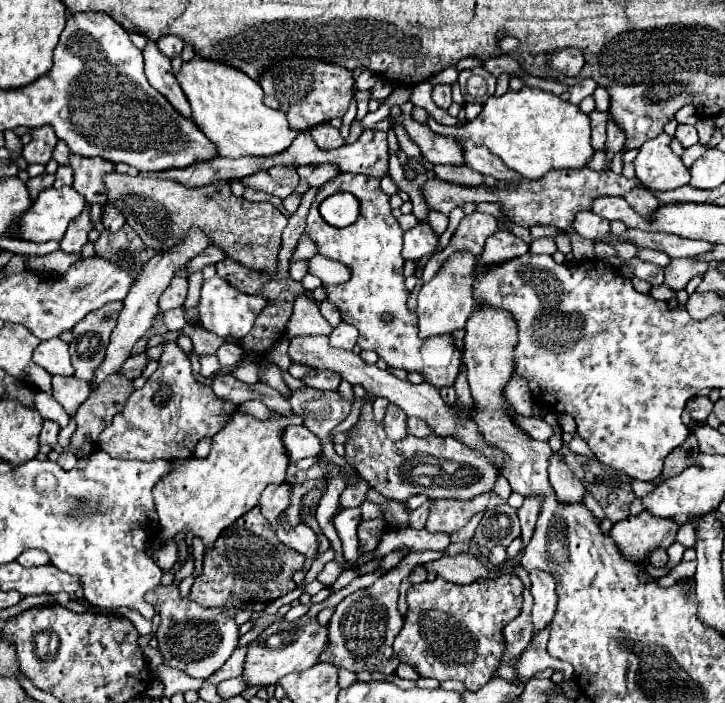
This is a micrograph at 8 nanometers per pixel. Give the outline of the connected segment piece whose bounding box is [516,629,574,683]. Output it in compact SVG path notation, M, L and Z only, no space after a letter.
M548 629L540 631L538 635L532 637L530 645L526 647L526 651L522 653L520 661L518 661L518 675L524 679L530 679L536 671L542 671L546 667L552 667L552 669L560 669L564 673L564 682L572 682L574 669L572 665L566 661L558 661L554 657L548 655L546 651L546 643L548 643Z

